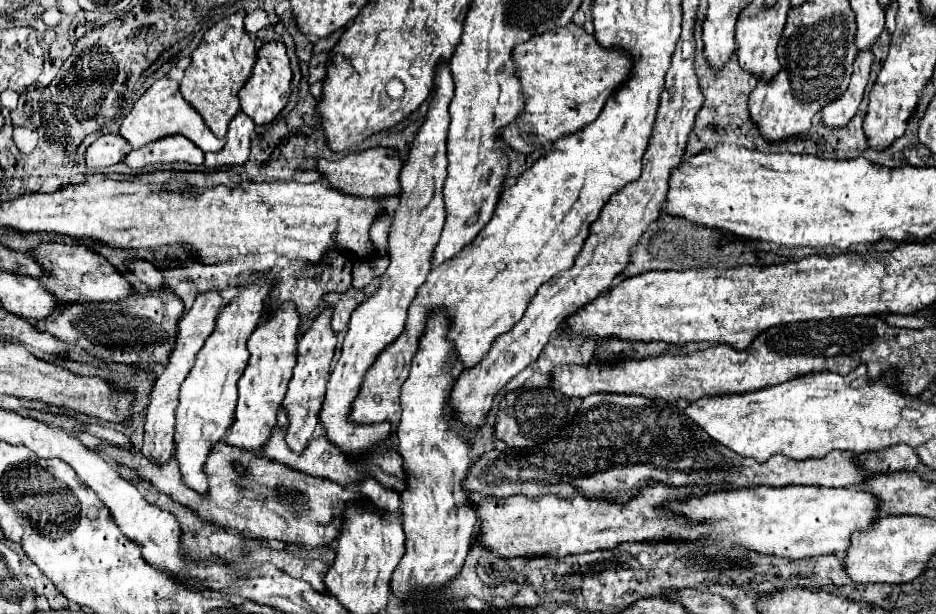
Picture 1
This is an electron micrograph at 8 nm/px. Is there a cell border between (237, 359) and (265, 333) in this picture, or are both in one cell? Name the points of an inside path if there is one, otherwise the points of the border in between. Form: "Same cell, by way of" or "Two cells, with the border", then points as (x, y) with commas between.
Two cells, with the border (235, 414), (238, 401), (237, 385), (244, 370), (248, 367), (251, 356), (247, 343), (252, 332), (256, 330), (261, 321), (267, 316)

